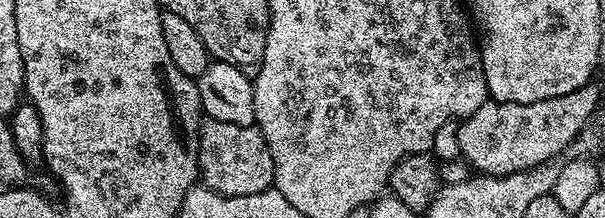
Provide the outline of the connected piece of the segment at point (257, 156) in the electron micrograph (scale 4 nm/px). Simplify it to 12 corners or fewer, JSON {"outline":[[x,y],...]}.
{"outline":[[206,119],[198,174],[221,195],[274,185],[257,126]]}

